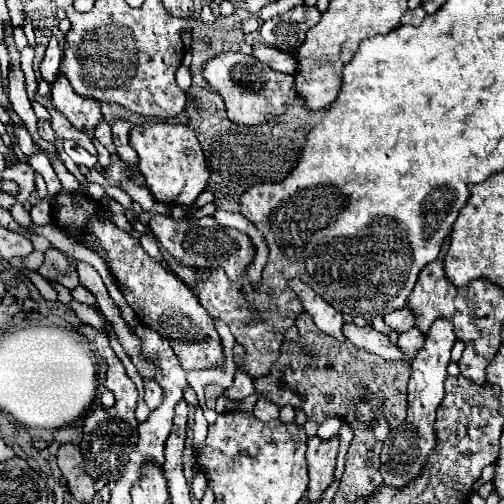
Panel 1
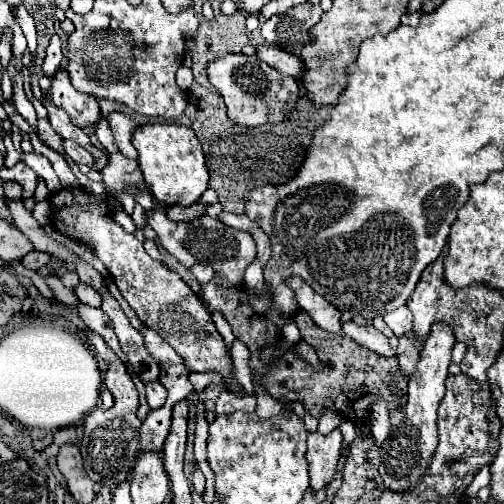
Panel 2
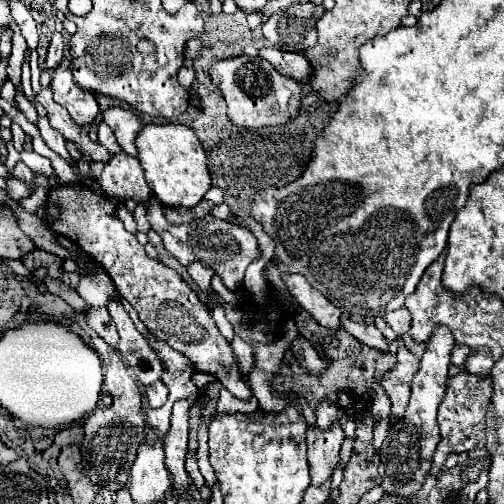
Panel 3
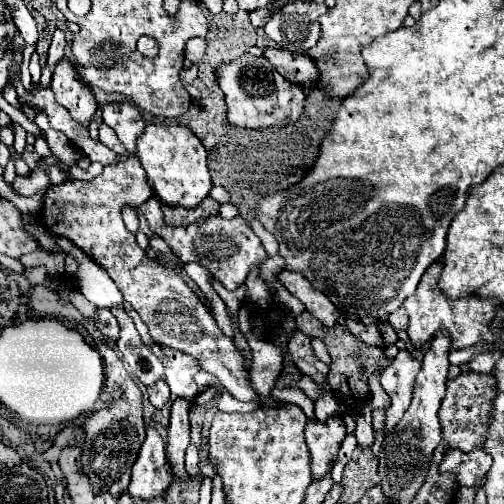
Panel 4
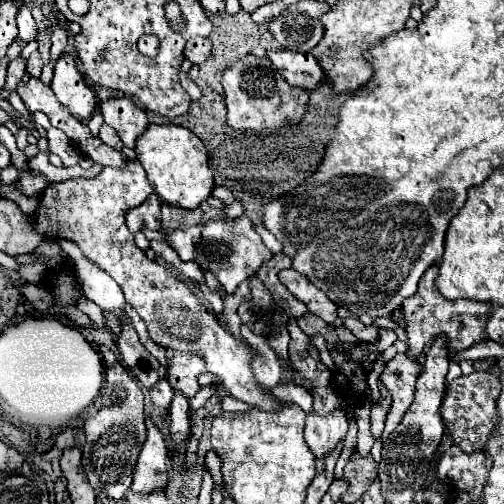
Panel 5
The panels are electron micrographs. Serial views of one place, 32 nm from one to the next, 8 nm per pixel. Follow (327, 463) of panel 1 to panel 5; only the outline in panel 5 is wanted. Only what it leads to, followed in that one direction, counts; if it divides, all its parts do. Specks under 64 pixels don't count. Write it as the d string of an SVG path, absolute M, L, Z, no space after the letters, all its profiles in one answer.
M332 410L324 416L316 414L316 412L308 412L306 414L306 430L304 430L304 438L306 444L310 446L310 450L316 454L318 458L318 472L322 472L324 468L324 454L330 452L344 436L348 430L348 416L344 410Z

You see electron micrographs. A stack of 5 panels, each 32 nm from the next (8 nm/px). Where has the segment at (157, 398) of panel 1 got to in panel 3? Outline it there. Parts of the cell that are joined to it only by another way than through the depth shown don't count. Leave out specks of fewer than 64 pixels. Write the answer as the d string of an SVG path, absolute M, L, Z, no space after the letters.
M162 380L154 382L152 386L148 386L146 388L146 394L148 394L148 404L152 408L160 408L168 400L168 388L166 388L166 384Z

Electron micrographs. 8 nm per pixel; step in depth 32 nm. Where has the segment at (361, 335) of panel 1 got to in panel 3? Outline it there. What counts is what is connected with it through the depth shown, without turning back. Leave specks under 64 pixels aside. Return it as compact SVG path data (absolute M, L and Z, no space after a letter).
M344 320L344 328L348 334L352 334L358 342L370 346L370 348L376 348L376 350L382 350L382 352L388 352L388 342L386 338L382 336L382 332L374 326L374 324L358 324L354 320Z

